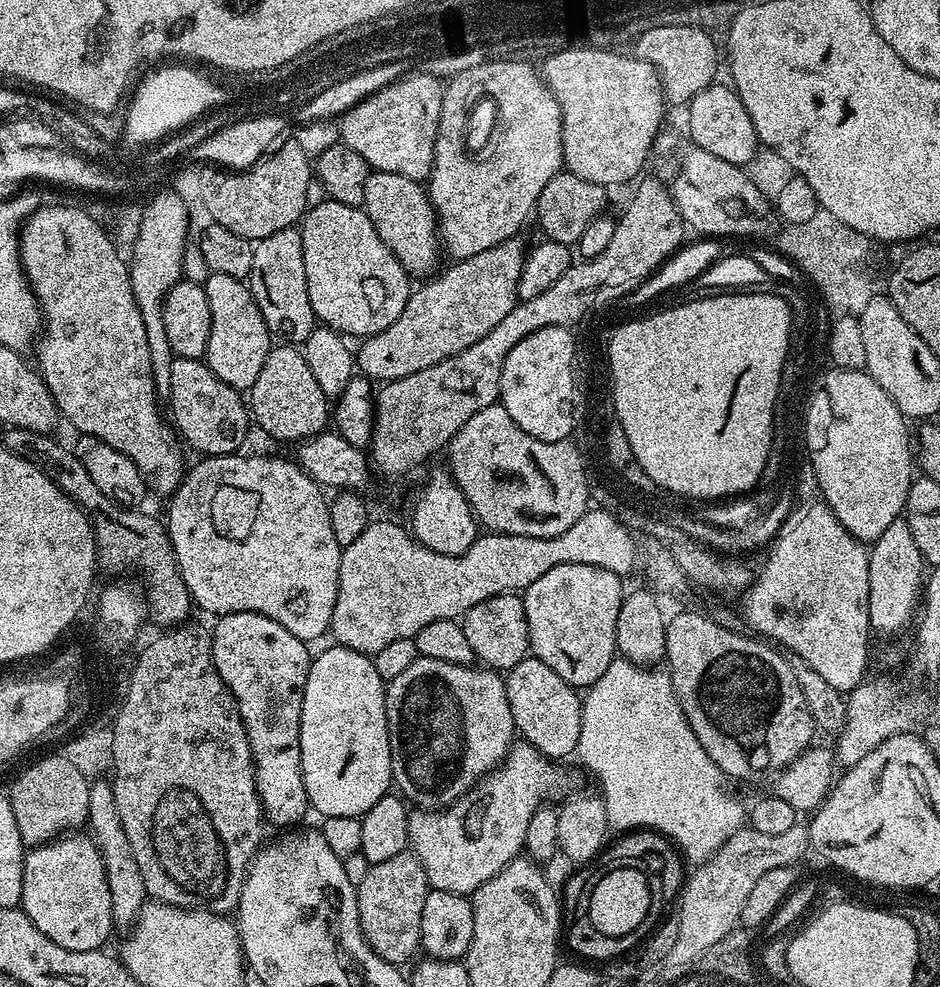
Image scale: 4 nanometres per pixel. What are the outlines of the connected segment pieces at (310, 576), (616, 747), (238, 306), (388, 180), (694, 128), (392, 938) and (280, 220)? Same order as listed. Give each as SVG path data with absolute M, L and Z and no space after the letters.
M233 454L231 456L206 456L197 459L197 464L187 469L184 474L184 481L178 486L178 490L173 492L168 504L168 516L166 515L166 527L168 529L168 537L172 543L172 549L176 555L178 562L178 570L182 574L182 582L186 582L186 590L192 595L192 603L197 609L200 608L204 612L213 612L213 617L229 616L232 612L253 612L254 614L262 614L266 618L270 618L274 622L278 622L278 626L286 626L286 630L290 630L290 634L294 634L294 638L305 642L313 642L320 635L327 633L332 626L332 615L334 614L334 602L338 598L338 566L340 565L341 546L334 538L334 530L330 526L330 510L328 509L329 497L326 495L325 489L317 484L314 478L310 478L304 473L304 469L291 459L283 460L280 456L244 456L245 454Z
M617 658L612 661L612 664L606 670L606 674L602 674L602 678L598 678L598 682L594 682L592 687L583 693L582 734L578 734L578 746L576 747L575 755L577 757L580 756L581 762L596 775L596 780L600 783L598 792L606 806L609 829L616 831L617 828L617 833L620 834L627 833L629 830L659 832L661 836L667 837L689 861L692 859L696 860L692 862L703 862L709 860L739 828L745 827L746 808L745 805L740 805L732 797L731 790L724 785L726 783L724 772L714 762L714 758L710 758L710 754L706 754L706 750L702 750L702 742L698 742L698 738L690 730L690 722L684 716L684 711L680 705L680 700L676 696L676 688L672 684L671 676L664 670L660 670L660 672L654 671L658 670L640 667L625 658Z
M214 272L203 286L210 302L207 366L215 376L222 378L222 382L232 388L251 390L258 373L262 371L262 362L266 362L268 353L274 347L273 333L268 331L262 310L258 310L258 302L254 302L254 294L245 281L230 278L230 274Z
M369 171L362 207L374 230L378 230L378 238L386 242L409 277L416 278L419 272L431 273L434 270L432 268L438 260L438 254L440 255L436 211L433 210L427 189L421 181L411 180L402 174Z
M713 82L706 90L702 90L686 105L688 111L688 132L691 143L702 150L710 150L710 154L718 158L726 158L726 162L747 166L758 151L758 141L754 122L750 122L750 114L746 114L746 106L742 106L742 98L736 89L727 83Z
M405 850L386 862L371 865L366 878L356 886L356 897L362 934L374 954L386 962L404 966L415 952L421 951L422 906L426 906L428 891L426 870L422 870L422 862L411 851Z
M288 138L288 141L282 144L251 168L225 170L220 166L201 167L202 199L210 210L213 224L226 226L226 230L234 230L234 234L242 234L242 238L255 242L262 238L270 238L270 234L278 234L278 230L286 230L301 223L308 208L306 186L310 186L314 178L314 164L308 152L302 150L302 146L298 146L296 139Z

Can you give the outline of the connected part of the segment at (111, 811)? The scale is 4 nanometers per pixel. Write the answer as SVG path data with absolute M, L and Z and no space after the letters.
M107 779L89 783L90 810L88 811L87 831L96 842L102 862L106 866L106 882L110 886L110 902L112 903L112 922L117 929L127 929L140 915L149 899L146 886L142 882L142 870L138 870L138 862L134 859L134 849L126 839L126 829L122 827L122 818L118 818L118 806L114 806L114 790Z

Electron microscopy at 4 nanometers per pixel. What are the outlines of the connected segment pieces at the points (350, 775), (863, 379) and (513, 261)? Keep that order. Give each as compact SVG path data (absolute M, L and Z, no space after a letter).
M331 646L325 652L315 653L314 659L308 665L308 677L306 686L302 694L302 718L300 719L300 757L302 758L302 778L306 786L309 805L313 809L320 811L321 817L326 816L358 816L361 817L365 812L378 802L378 798L389 795L392 779L392 755L390 754L390 738L388 737L388 719L386 718L386 698L384 690L386 681L380 677L378 670L374 670L372 657L364 656L361 652L355 652L349 648Z
M867 371L847 372L828 377L826 394L817 397L808 421L811 440L811 465L820 483L823 503L850 530L854 539L861 542L877 540L890 526L890 522L901 519L904 503L914 479L914 448L908 445L909 421L890 402L886 390L874 382Z
M520 238L502 242L498 246L490 246L490 250L482 250L482 254L474 254L465 260L449 263L449 268L441 276L433 275L420 289L413 291L408 297L406 306L398 318L386 330L367 337L361 348L355 349L356 367L359 375L367 376L373 382L387 382L406 378L410 374L418 374L418 370L426 370L426 366L434 366L478 342L478 338L486 338L510 310L518 302L518 278L522 274L522 266L526 255L526 244Z

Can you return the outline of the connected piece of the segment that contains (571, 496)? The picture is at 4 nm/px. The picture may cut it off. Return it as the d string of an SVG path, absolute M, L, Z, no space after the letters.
M497 402L486 406L454 438L446 449L447 467L462 494L472 507L472 514L489 533L506 536L529 536L530 538L554 538L566 534L584 512L589 511L588 476L584 473L584 460L571 439L546 442L526 434L514 418Z

